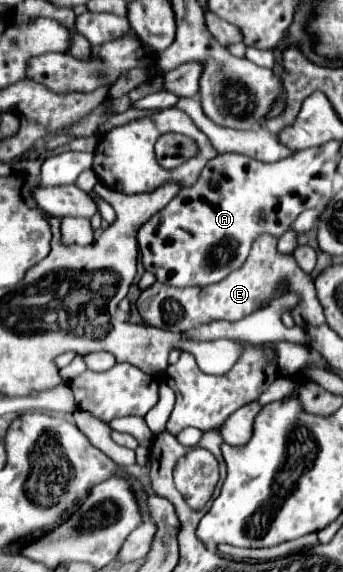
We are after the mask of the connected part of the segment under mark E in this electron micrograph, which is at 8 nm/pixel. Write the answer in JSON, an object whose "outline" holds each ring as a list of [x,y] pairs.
{"outline":[[[261,235],[259,239],[255,239],[247,261],[235,273],[229,273],[223,281],[215,285],[175,289],[173,285],[161,285],[159,281],[155,281],[151,287],[141,291],[137,299],[137,311],[147,325],[167,329],[167,331],[189,331],[217,319],[237,321],[241,317],[255,313],[259,305],[271,293],[275,293],[281,279],[287,279],[287,287],[291,293],[295,291],[301,295],[301,303],[295,309],[291,309],[295,323],[305,329],[323,325],[325,317],[323,317],[321,303],[315,299],[315,285],[311,277],[299,269],[293,255],[277,253],[277,239],[271,235]]]}

